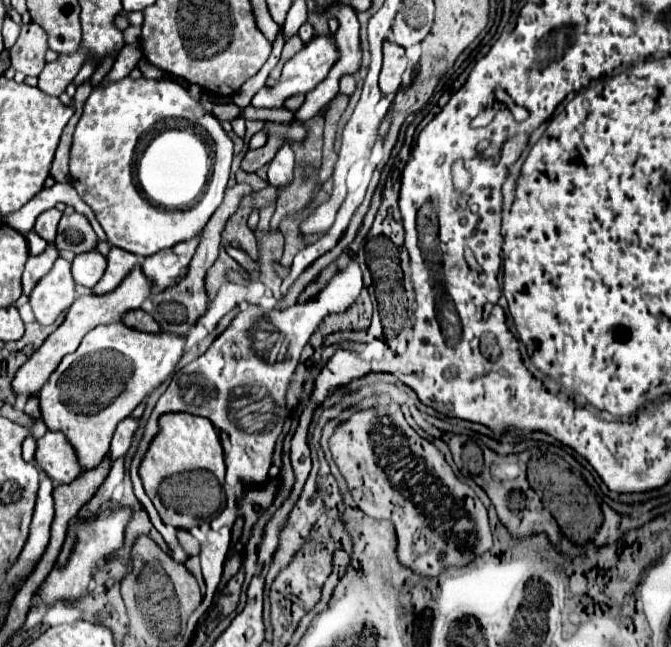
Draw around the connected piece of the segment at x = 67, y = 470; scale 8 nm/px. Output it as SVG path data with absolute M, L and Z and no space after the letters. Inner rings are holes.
M48 431L38 439L34 461L54 483L72 483L82 473L74 447L60 431Z

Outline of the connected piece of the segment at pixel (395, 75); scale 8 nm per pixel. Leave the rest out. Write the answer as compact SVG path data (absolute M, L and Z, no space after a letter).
M384 43L384 65L380 71L380 91L382 95L396 93L402 85L402 75L408 69L408 57L400 45Z

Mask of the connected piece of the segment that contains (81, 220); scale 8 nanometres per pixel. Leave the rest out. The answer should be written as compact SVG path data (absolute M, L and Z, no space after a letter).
M80 213L74 215L62 215L58 225L58 235L54 245L58 249L70 249L74 253L86 253L92 251L98 243L98 237L88 223L88 219Z

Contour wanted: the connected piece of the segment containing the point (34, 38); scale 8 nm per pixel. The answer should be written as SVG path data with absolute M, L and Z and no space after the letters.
M34 23L22 25L20 37L14 43L14 47L10 49L12 67L16 71L22 71L24 75L40 75L40 71L44 69L44 63L46 63L46 59L44 59L46 49L48 49L48 45L46 45L44 29L40 29Z

